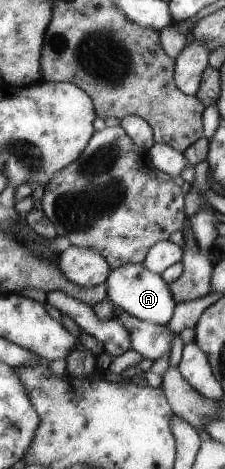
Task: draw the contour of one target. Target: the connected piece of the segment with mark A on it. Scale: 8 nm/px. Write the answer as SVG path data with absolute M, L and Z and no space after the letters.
M128 263L111 269L111 274L103 283L108 300L130 316L155 325L165 325L172 318L176 302L167 283L160 275L148 272L142 263Z

